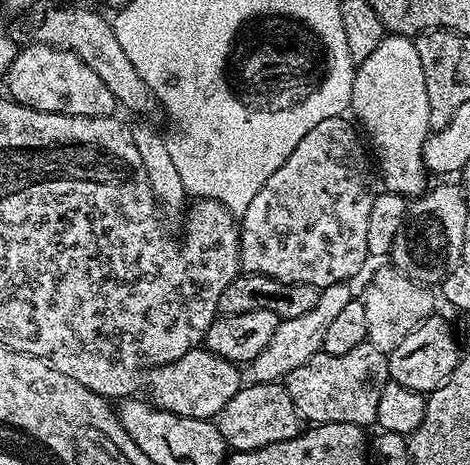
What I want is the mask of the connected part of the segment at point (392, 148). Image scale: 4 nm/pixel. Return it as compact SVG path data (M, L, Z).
M403 34L386 36L379 48L375 48L375 52L371 52L371 56L367 56L367 60L354 69L349 104L352 117L359 123L371 147L380 185L382 182L385 185L382 187L388 193L402 194L406 200L424 194L427 171L423 148L431 131L427 112L427 84L423 80L423 64L419 64L416 41Z

